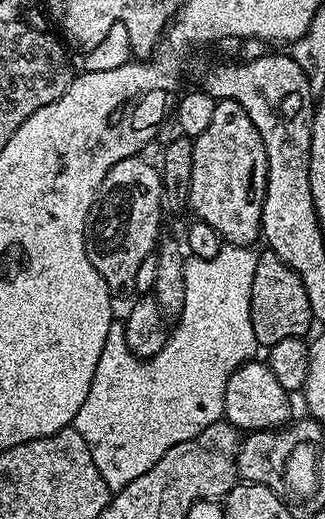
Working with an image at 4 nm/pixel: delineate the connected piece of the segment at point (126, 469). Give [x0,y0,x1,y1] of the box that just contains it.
[74,246,258,493]

